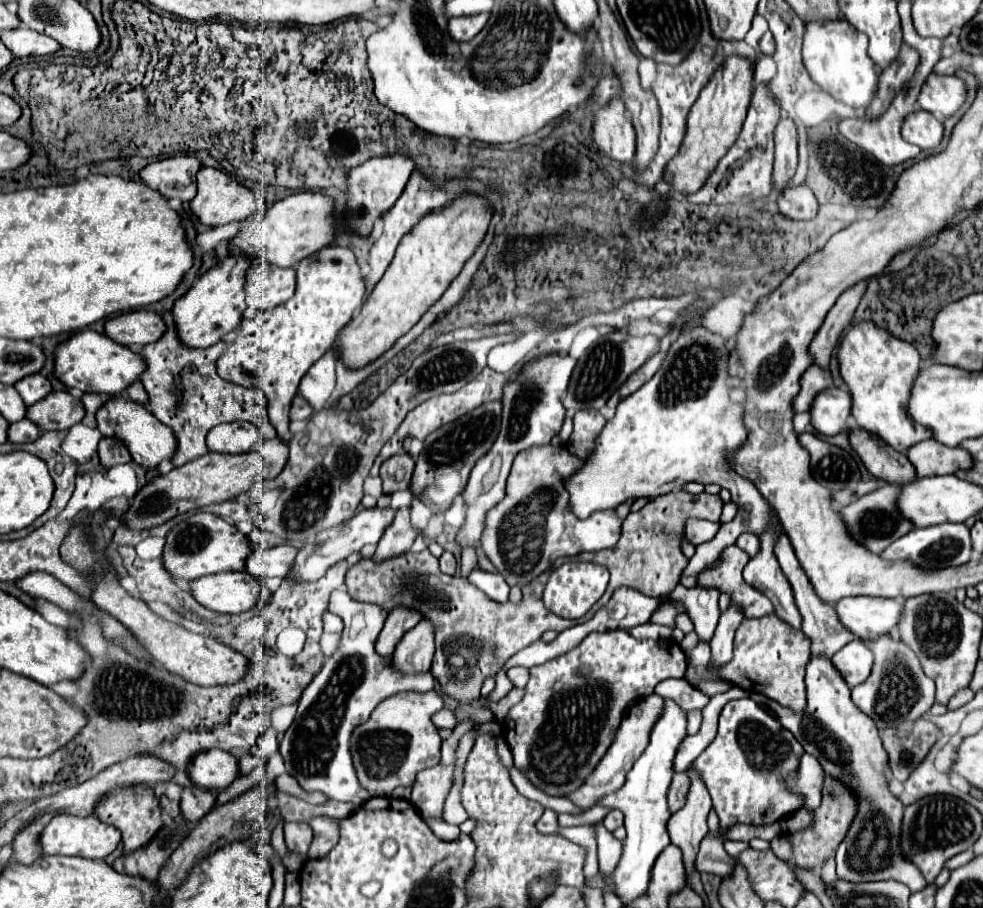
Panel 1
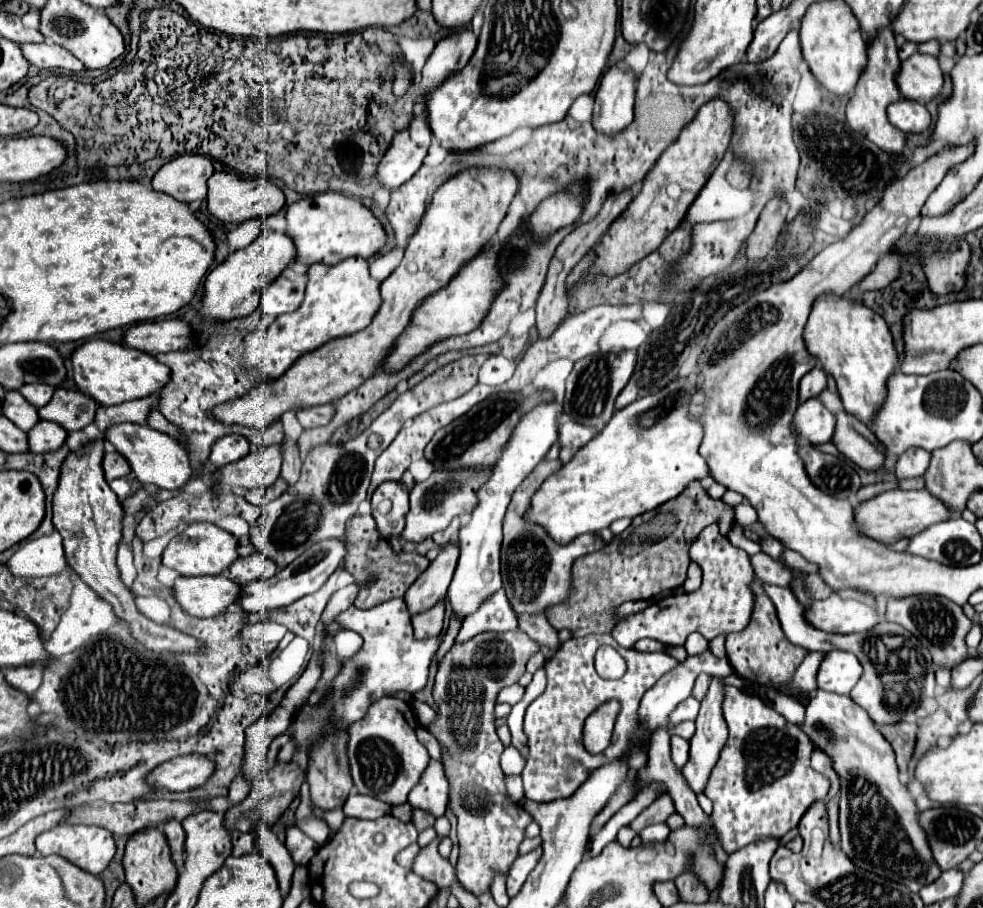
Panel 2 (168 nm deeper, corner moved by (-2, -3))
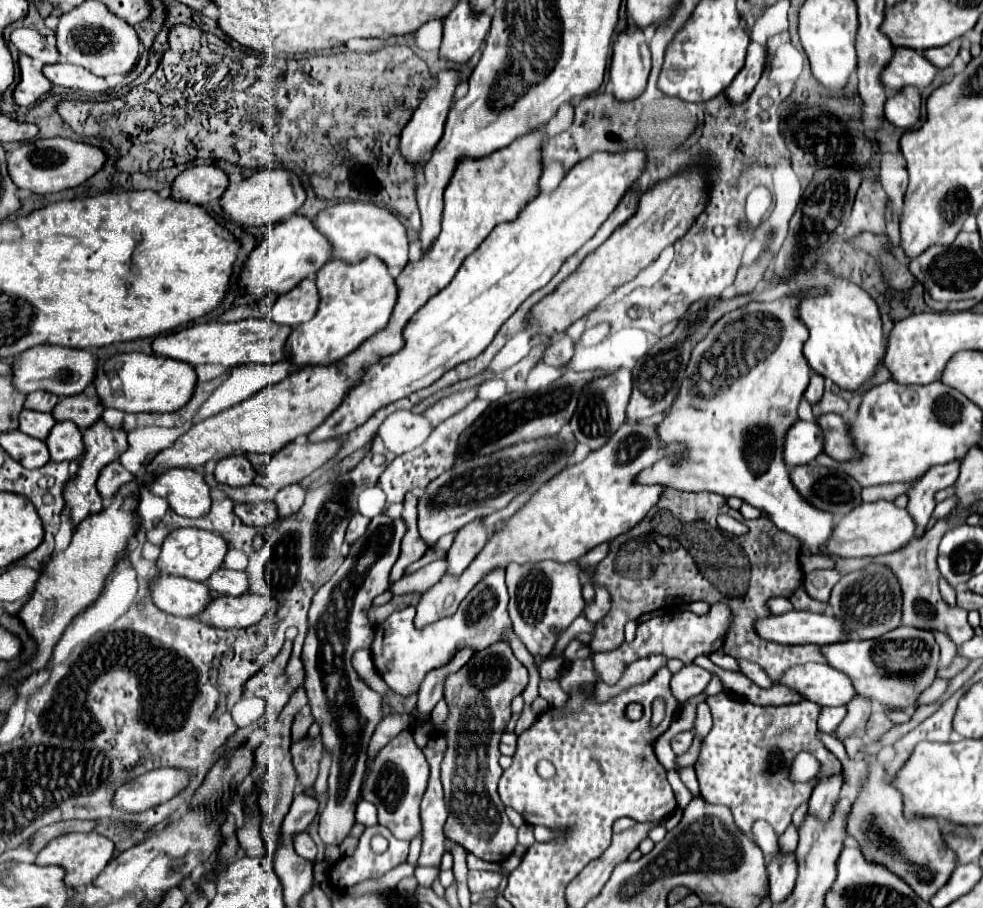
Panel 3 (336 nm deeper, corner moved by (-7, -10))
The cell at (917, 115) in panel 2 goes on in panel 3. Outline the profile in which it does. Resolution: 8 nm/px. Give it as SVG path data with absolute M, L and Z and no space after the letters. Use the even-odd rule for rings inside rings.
M904 90L904 94L894 94L888 98L888 106L884 106L884 116L890 124L910 130L914 124L920 122L920 92L918 90Z

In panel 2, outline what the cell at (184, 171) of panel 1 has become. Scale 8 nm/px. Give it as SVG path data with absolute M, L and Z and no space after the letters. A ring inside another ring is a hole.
M181 155L165 163L153 177L153 189L175 197L177 201L203 201L207 181L213 175L213 163L201 155Z

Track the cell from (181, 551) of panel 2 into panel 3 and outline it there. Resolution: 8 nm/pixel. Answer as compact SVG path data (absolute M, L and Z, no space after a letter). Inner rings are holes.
M178 528L168 534L168 538L162 544L162 552L158 558L158 568L162 574L170 576L182 576L196 582L206 582L214 572L218 572L224 564L224 556L228 552L226 540L216 532L196 530L196 528Z

